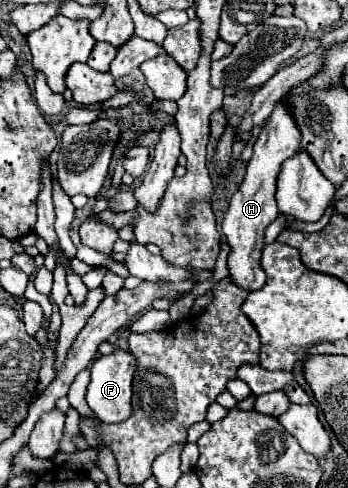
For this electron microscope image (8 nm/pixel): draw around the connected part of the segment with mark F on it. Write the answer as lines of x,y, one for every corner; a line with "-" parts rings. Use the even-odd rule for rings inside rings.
114,351
110,355
98,357
92,367
92,379
86,391
86,403
102,423
126,421
132,413
132,377
136,371
136,359
126,351

